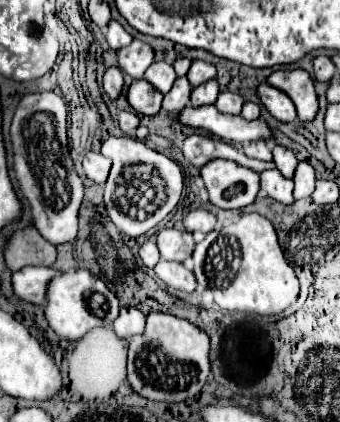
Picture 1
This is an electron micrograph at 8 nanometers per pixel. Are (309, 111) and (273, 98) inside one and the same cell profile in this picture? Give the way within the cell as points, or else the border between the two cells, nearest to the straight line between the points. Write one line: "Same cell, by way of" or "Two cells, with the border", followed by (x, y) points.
Two cells, with the border (266, 82), (272, 85), (272, 87), (277, 87), (288, 94), (288, 97), (292, 99), (296, 106), (297, 118)

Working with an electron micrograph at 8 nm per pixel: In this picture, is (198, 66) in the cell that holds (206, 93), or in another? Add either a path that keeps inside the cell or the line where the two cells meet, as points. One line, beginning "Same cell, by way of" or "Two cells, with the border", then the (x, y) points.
Two cells, with the border (193, 87), (197, 87), (198, 85), (201, 85), (202, 83), (209, 81), (210, 79), (217, 78)

